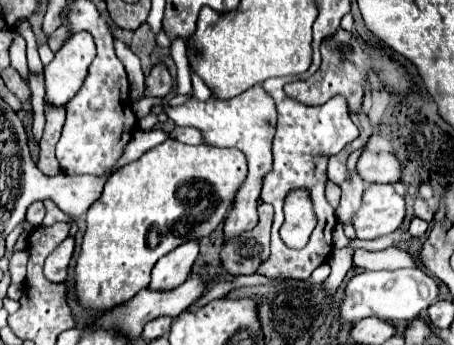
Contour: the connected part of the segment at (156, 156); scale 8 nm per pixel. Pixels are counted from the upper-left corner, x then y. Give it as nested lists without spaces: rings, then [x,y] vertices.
[[[166,139],[162,145],[146,151],[134,163],[120,167],[104,185],[98,201],[86,213],[86,235],[76,261],[76,295],[90,313],[110,311],[128,301],[134,293],[146,287],[150,271],[160,257],[190,239],[208,237],[234,205],[234,195],[246,179],[246,157],[238,149],[220,149],[210,145],[184,145],[176,139]]]

